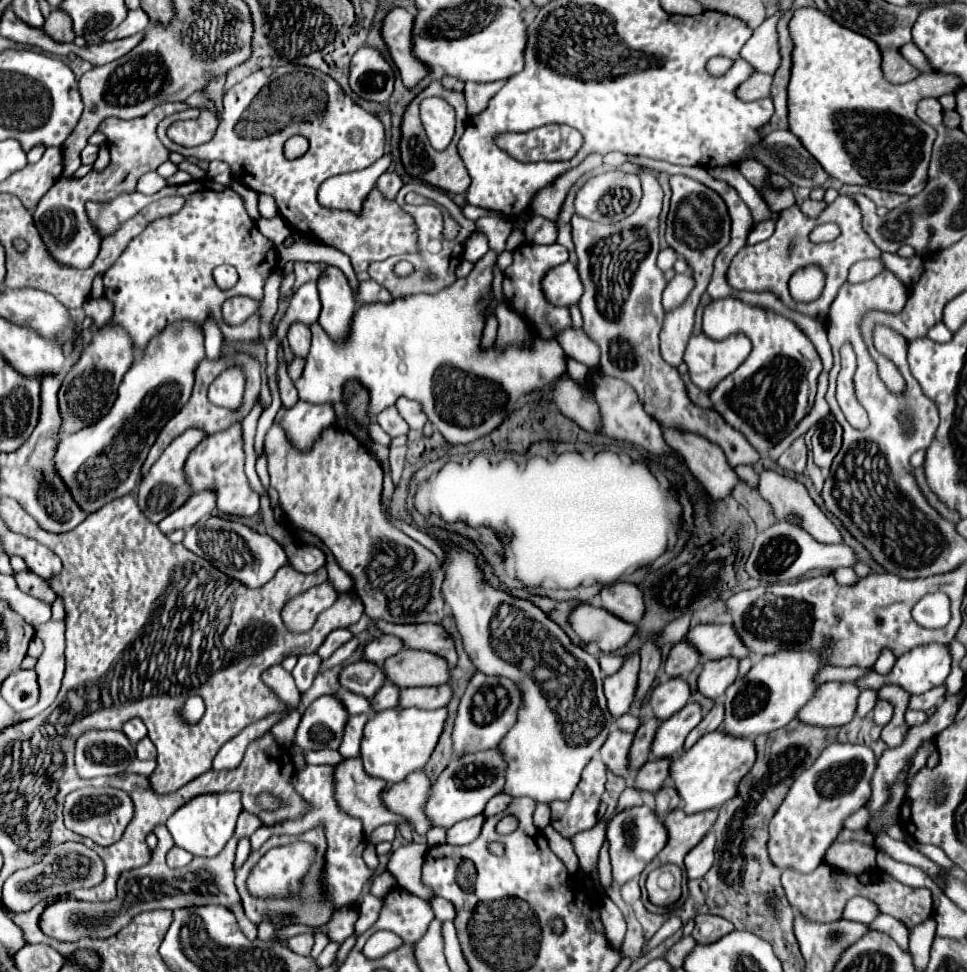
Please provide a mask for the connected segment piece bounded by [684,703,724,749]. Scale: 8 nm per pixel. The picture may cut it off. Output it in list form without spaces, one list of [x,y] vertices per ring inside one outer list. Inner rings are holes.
[[[716,703],[716,705],[714,705],[714,707],[704,715],[704,719],[698,723],[698,727],[696,727],[688,737],[686,737],[684,749],[692,747],[692,745],[702,737],[702,735],[716,731],[716,729],[720,727],[722,719],[724,719],[724,707],[722,707],[722,703]]]

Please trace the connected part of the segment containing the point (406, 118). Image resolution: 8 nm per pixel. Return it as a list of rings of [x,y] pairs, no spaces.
[[[432,81],[424,91],[420,91],[406,107],[404,115],[402,115],[402,125],[400,125],[400,161],[406,169],[406,173],[412,177],[412,179],[418,179],[418,181],[424,181],[432,187],[438,187],[442,191],[450,191],[450,193],[464,193],[470,185],[470,175],[456,151],[456,145],[458,145],[458,139],[462,137],[464,133],[464,127],[466,123],[462,123],[462,119],[456,119],[456,135],[452,139],[452,143],[444,149],[444,151],[436,151],[434,147],[430,147],[430,141],[424,133],[424,127],[422,127],[422,121],[418,117],[418,105],[422,99],[426,97],[442,97],[442,93],[448,93],[448,89],[444,89],[438,81]]]

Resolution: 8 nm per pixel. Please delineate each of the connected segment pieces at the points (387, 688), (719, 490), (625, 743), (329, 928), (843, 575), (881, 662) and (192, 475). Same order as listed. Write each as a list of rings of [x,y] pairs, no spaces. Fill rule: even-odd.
[[[384,683],[384,685],[378,689],[378,693],[374,695],[374,699],[370,699],[372,709],[374,709],[374,711],[384,711],[384,709],[398,707],[398,695],[400,695],[400,689],[392,687],[392,683]]]
[[[676,429],[662,431],[668,445],[674,447],[686,459],[688,469],[704,485],[704,489],[714,501],[724,499],[734,491],[740,479],[724,459],[724,453],[714,443],[708,443],[700,435],[676,433]]]
[[[612,729],[610,735],[606,737],[606,741],[600,747],[600,757],[604,761],[604,765],[608,769],[612,769],[616,775],[628,779],[628,783],[632,783],[636,771],[628,771],[626,769],[626,761],[628,761],[628,747],[634,739],[634,733],[626,733],[620,729]]]
[[[352,907],[336,911],[330,921],[324,927],[310,927],[310,925],[294,925],[294,933],[324,933],[330,941],[344,943],[352,933],[354,933],[354,923],[356,923],[358,911]]]
[[[838,567],[836,571],[832,571],[832,575],[836,577],[836,581],[840,583],[840,585],[852,585],[858,577],[856,577],[856,573],[850,569],[850,567]]]
[[[882,651],[880,659],[878,659],[876,665],[874,665],[874,671],[878,671],[880,675],[888,675],[888,673],[892,671],[894,663],[896,663],[896,657],[894,657],[890,651]]]
[[[240,423],[228,431],[208,435],[206,441],[200,441],[188,455],[184,463],[184,477],[192,493],[214,491],[216,511],[236,517],[252,517],[258,513],[258,493],[254,493],[244,475],[244,451],[240,439]]]

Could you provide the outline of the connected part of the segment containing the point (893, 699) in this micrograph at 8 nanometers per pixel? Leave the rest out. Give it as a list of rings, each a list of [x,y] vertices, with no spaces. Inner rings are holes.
[[[882,685],[876,691],[876,695],[878,695],[878,699],[886,699],[892,705],[900,703],[900,705],[906,705],[906,707],[908,707],[908,699],[910,699],[910,695],[902,687],[896,687],[896,685]]]

